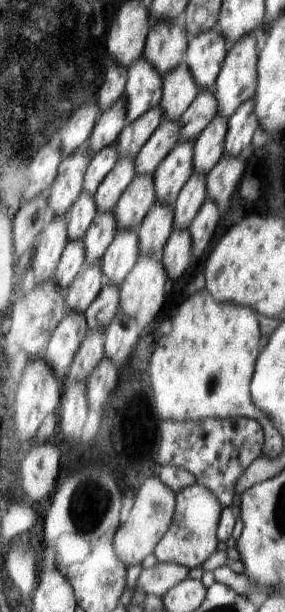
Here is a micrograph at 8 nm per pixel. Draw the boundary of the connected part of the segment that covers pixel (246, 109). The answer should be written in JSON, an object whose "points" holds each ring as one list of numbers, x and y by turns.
{"points":[[255,96,241,103,231,115,231,119,228,119,224,153,238,158,241,152,249,146,253,133,257,127,260,127,254,109]]}

